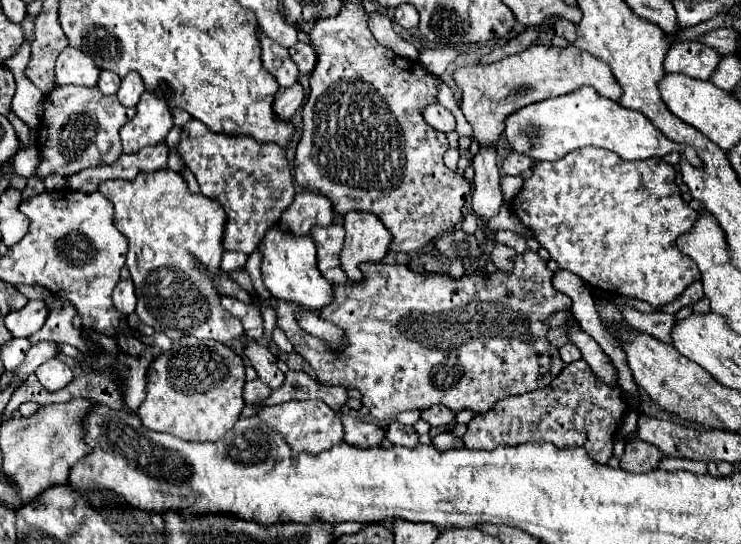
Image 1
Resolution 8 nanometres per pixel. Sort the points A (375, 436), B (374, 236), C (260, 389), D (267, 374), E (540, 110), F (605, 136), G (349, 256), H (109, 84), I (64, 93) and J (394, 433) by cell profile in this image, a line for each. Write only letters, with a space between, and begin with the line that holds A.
A
B G
C
D
E F
H
I
J

